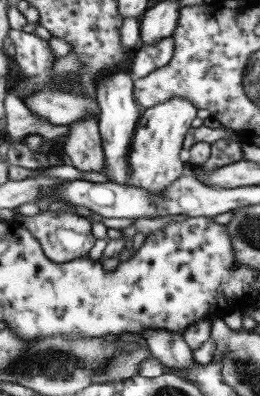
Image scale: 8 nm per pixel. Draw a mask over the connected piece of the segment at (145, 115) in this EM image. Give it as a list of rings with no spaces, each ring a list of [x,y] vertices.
[[[180,97],[170,98],[156,107],[142,109],[132,144],[130,144],[130,154],[128,154],[130,176],[126,179],[126,185],[139,186],[147,192],[163,192],[188,172],[189,165],[181,151],[186,146],[184,140],[192,121],[197,117],[197,112],[198,108],[192,107],[190,101]]]

